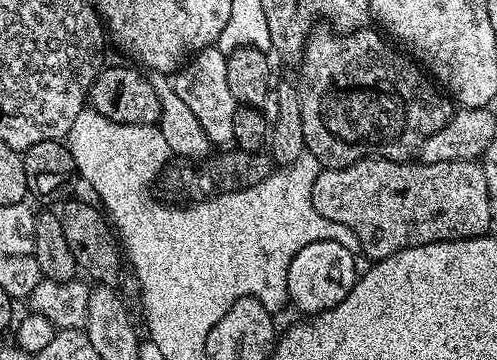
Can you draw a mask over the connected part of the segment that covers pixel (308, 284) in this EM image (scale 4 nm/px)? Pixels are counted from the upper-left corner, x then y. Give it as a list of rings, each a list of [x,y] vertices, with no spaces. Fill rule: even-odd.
[[[331,240],[307,244],[307,248],[301,248],[295,260],[291,260],[287,272],[289,302],[297,305],[305,316],[335,308],[335,304],[339,304],[339,300],[343,300],[357,283],[359,269],[357,270],[357,262],[353,258],[356,258],[354,251]]]

